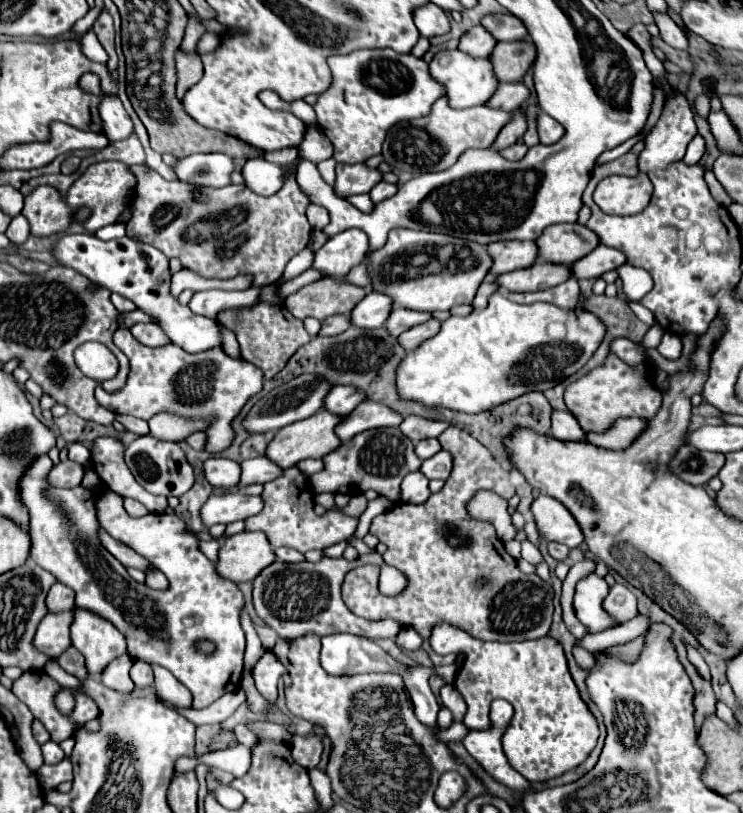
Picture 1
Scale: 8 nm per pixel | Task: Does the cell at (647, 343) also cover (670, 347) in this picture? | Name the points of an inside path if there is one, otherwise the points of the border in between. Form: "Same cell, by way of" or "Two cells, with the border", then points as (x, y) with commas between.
Two cells, with the border (657, 349), (658, 345), (660, 345), (662, 341), (662, 337), (664, 336), (665, 332)

